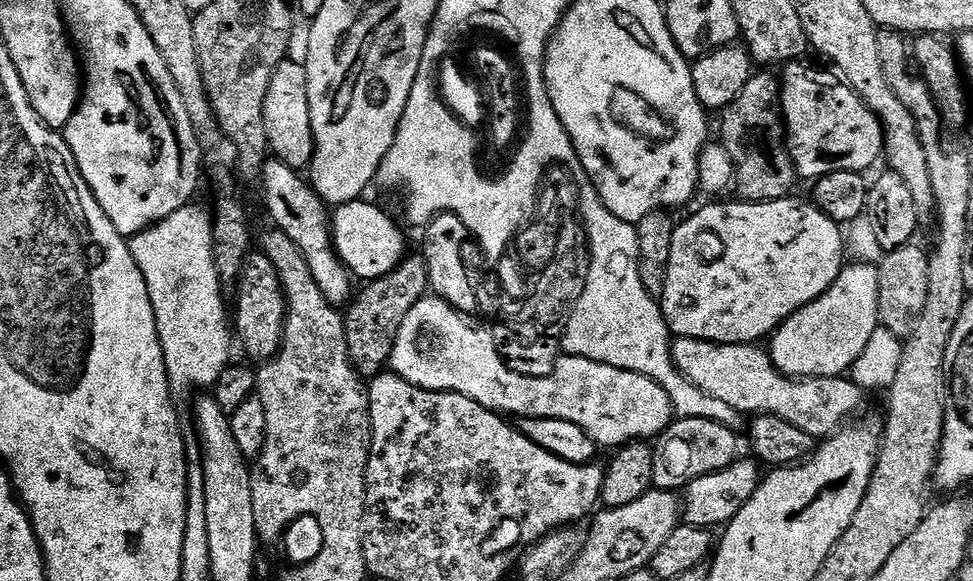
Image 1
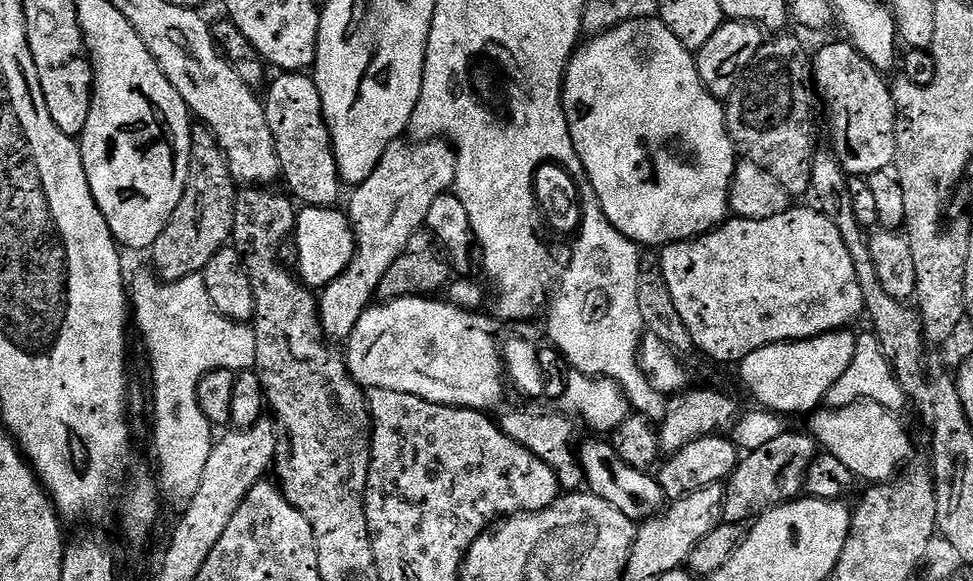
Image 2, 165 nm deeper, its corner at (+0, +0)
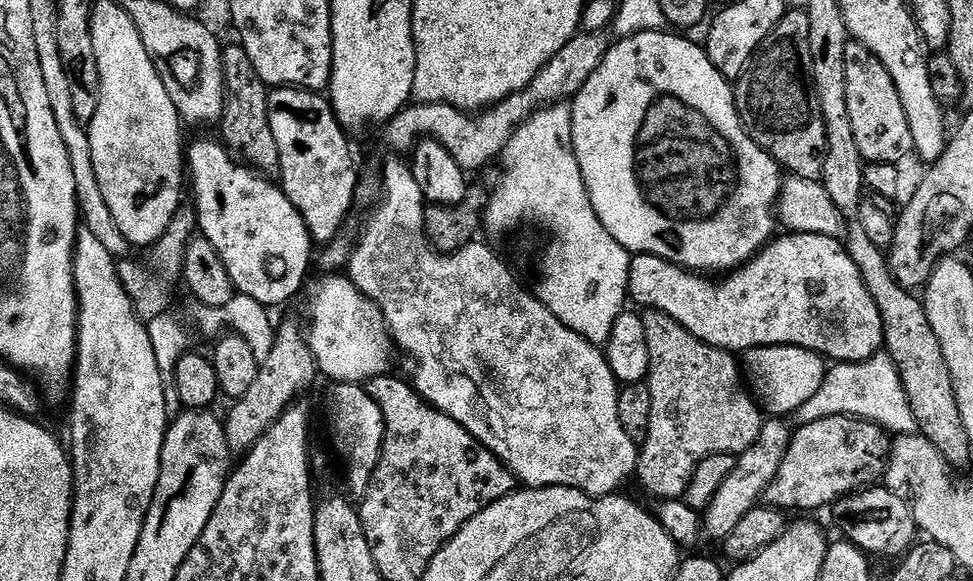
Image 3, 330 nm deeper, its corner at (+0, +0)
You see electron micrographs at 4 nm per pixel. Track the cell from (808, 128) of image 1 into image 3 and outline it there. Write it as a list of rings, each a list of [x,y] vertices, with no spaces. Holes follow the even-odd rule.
[[[855,42],[846,46],[846,106],[850,106],[854,142],[858,142],[860,157],[867,163],[899,165],[900,160],[913,155],[910,122],[906,122],[906,110],[902,110],[894,78],[866,46]]]

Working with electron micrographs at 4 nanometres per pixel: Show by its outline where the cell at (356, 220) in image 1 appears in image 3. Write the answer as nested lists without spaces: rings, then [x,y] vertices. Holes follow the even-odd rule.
[[[196,140],[187,145],[186,172],[190,177],[190,188],[192,184],[192,196],[196,199],[194,209],[199,235],[207,239],[217,251],[218,258],[225,264],[237,293],[249,295],[265,306],[284,304],[299,294],[300,287],[308,276],[314,241],[302,214],[298,214],[290,198],[286,198],[283,187],[275,183],[272,185],[267,175],[251,167],[236,168],[235,163],[237,164],[237,161],[223,143]]]

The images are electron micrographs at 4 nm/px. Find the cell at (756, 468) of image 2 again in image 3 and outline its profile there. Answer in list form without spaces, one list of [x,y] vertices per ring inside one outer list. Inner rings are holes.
[[[850,416],[822,418],[818,422],[801,424],[793,431],[792,441],[786,450],[786,458],[782,458],[782,466],[774,482],[764,491],[763,503],[770,508],[789,510],[801,508],[801,513],[812,514],[815,508],[827,509],[843,496],[861,491],[869,486],[876,486],[885,479],[890,451],[890,436],[884,429],[873,424],[871,420],[857,420]]]

